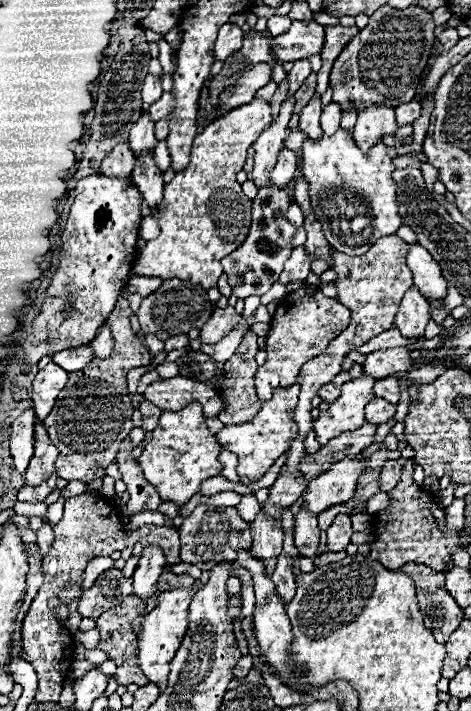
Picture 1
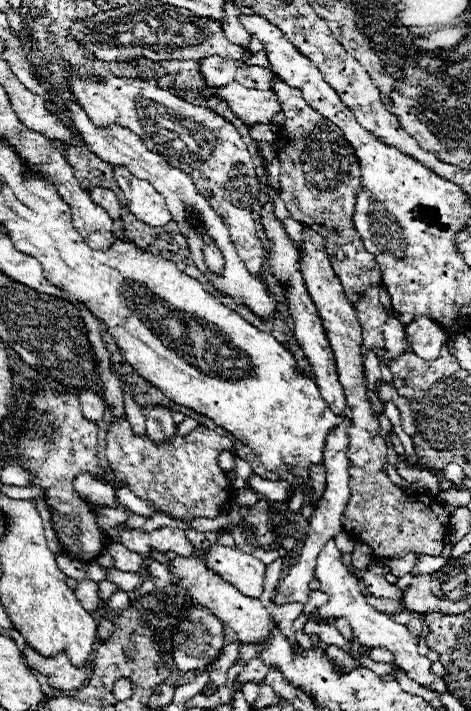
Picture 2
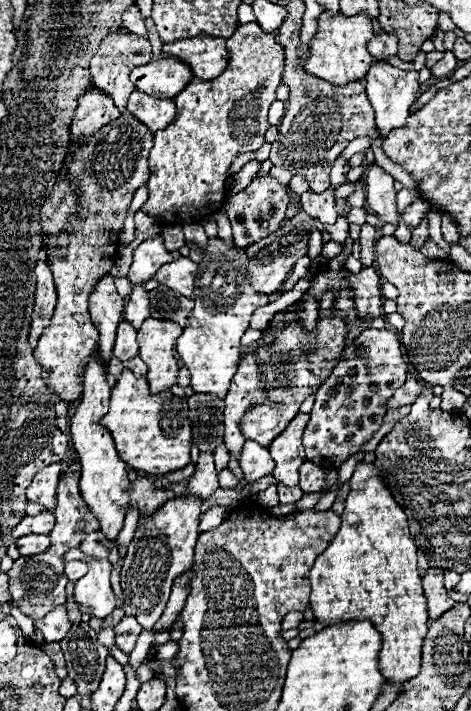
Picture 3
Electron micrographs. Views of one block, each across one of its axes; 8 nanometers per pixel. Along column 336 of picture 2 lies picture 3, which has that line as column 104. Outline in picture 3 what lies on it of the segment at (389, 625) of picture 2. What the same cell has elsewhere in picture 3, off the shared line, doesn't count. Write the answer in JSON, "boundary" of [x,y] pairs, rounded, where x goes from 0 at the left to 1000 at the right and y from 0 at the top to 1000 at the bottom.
{"boundary":[[[204,748],[183,751],[170,774],[200,782],[204,790],[191,793],[187,807],[166,816],[157,844],[191,855],[191,866],[225,869],[246,858],[246,835],[234,827],[238,793],[229,790],[229,774],[204,762]]]}

